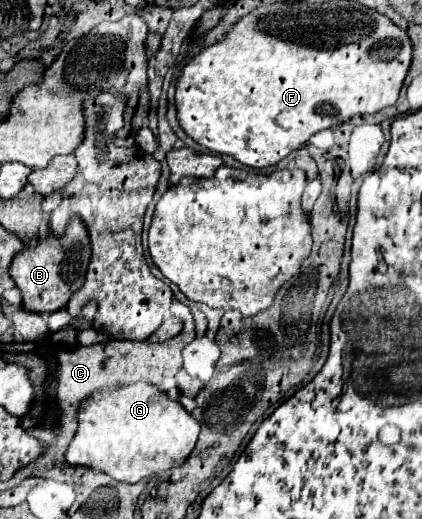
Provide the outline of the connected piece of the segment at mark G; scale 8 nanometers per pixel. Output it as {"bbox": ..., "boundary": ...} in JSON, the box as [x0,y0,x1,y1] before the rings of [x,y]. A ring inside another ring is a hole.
{"bbox":[66,382,200,484],"boundary":[[[146,382],[132,384],[130,388],[116,388],[116,390],[108,388],[108,390],[96,392],[92,398],[88,398],[82,404],[78,412],[78,420],[80,420],[78,432],[66,452],[68,464],[100,470],[112,476],[114,480],[128,482],[128,484],[134,484],[152,474],[182,466],[192,454],[192,450],[196,448],[198,436],[200,436],[200,424],[196,422],[196,418],[190,412],[186,412],[186,408],[180,402],[170,400],[164,392],[160,392],[156,386]]]}

